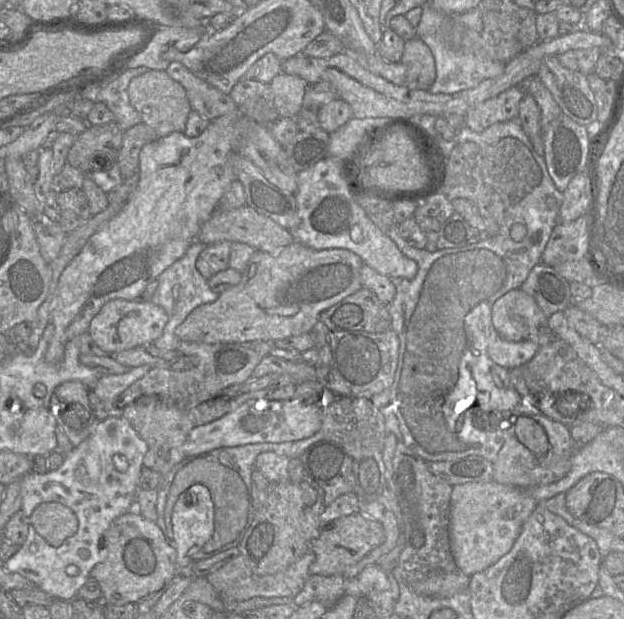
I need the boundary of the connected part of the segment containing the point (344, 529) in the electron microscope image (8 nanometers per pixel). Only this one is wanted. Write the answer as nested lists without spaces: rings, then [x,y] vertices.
[[[360,512],[322,524],[319,537],[311,545],[310,551],[315,554],[315,560],[310,565],[310,574],[321,576],[343,575],[347,567],[360,561],[375,547],[382,544],[384,539],[382,524]]]

